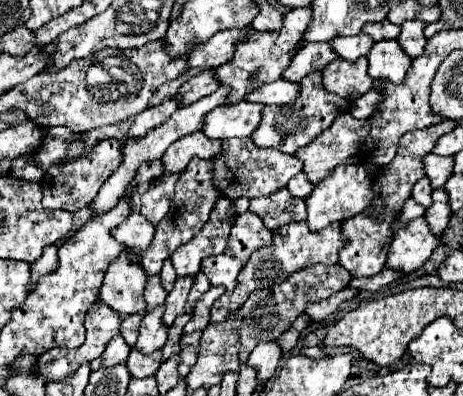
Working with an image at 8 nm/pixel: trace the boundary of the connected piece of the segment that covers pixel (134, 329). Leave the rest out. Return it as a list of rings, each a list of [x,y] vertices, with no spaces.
[[[130,314],[130,316],[126,316],[124,322],[122,322],[120,334],[124,336],[124,340],[126,340],[130,346],[134,346],[136,338],[138,338],[138,326],[140,326],[140,320],[142,320],[142,314]]]

